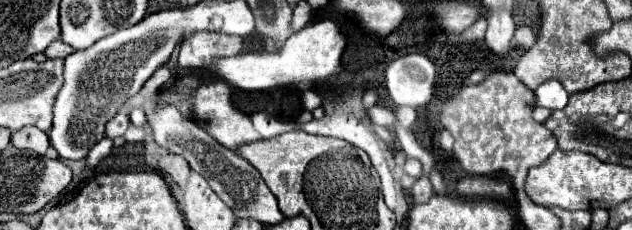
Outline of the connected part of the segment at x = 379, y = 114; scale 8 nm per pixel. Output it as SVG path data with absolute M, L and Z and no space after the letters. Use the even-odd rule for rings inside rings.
M376 106L370 110L370 120L374 124L380 124L380 126L386 126L386 128L392 128L394 126L394 114L392 110L388 110L386 106Z

